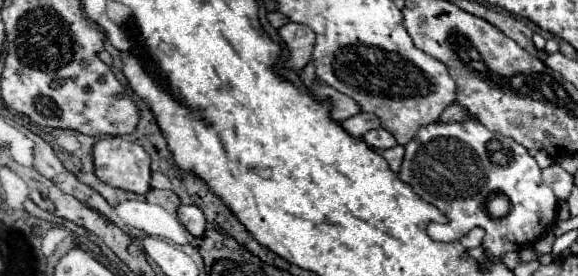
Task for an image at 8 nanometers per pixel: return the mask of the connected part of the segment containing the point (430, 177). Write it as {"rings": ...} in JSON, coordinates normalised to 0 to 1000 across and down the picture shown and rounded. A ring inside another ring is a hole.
{"rings":[[[804,435],[804,442],[749,442],[742,457],[732,457],[721,493],[701,529],[701,580],[690,616],[690,645],[715,674],[715,688],[749,746],[756,746],[773,790],[773,812],[742,808],[739,841],[749,870],[763,877],[784,877],[794,870],[801,848],[808,848],[818,826],[836,826],[836,899],[849,913],[853,935],[867,935],[877,913],[905,906],[912,884],[922,884],[960,797],[960,739],[964,717],[957,710],[957,688],[939,659],[936,609],[929,601],[926,572],[894,522],[888,500],[870,493],[867,478],[849,478],[825,435]],[[849,703],[874,703],[884,725],[884,761],[870,790],[849,790],[843,761],[836,754]]]}

